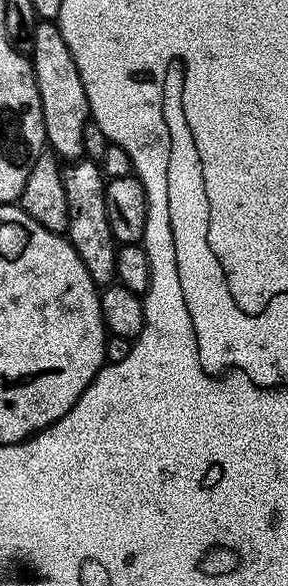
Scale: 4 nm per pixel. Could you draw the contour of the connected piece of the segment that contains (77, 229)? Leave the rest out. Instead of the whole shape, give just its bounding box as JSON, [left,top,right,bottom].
[63,159,118,287]

